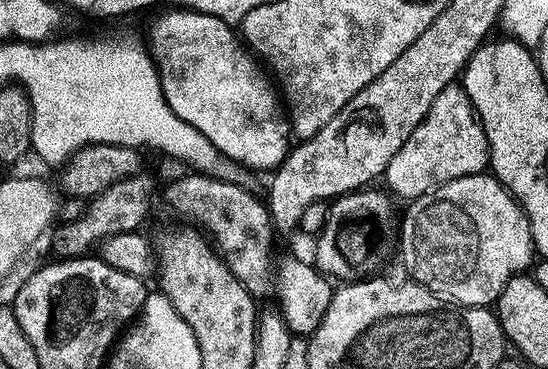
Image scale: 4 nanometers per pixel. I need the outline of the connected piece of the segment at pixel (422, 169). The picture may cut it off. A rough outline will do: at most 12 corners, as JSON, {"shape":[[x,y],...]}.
{"shape":[[463,87],[438,94],[386,173],[411,202],[489,164]]}

